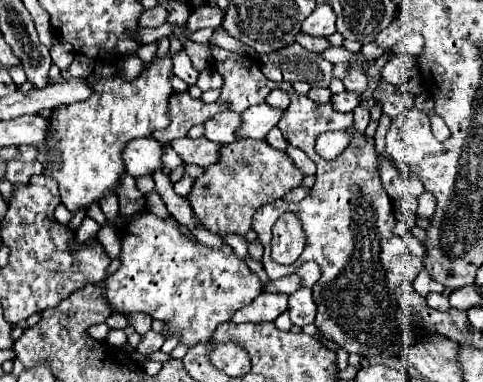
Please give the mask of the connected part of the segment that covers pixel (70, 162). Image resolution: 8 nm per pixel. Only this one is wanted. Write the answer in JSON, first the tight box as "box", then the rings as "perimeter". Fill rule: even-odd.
{"box":[36,57,172,213],"perimeter":[[[154,57],[146,69],[132,81],[124,81],[118,73],[114,77],[90,77],[88,85],[94,89],[92,97],[78,101],[74,105],[60,105],[50,115],[50,133],[46,141],[36,147],[38,161],[44,165],[44,175],[58,181],[60,199],[70,213],[76,213],[80,207],[90,207],[92,201],[100,201],[108,189],[116,189],[120,175],[124,173],[122,149],[134,137],[150,137],[152,131],[164,129],[170,123],[168,115],[168,97],[172,95],[172,57]]]}

